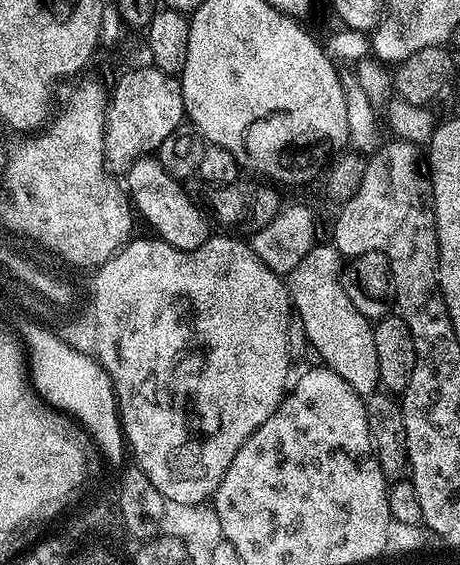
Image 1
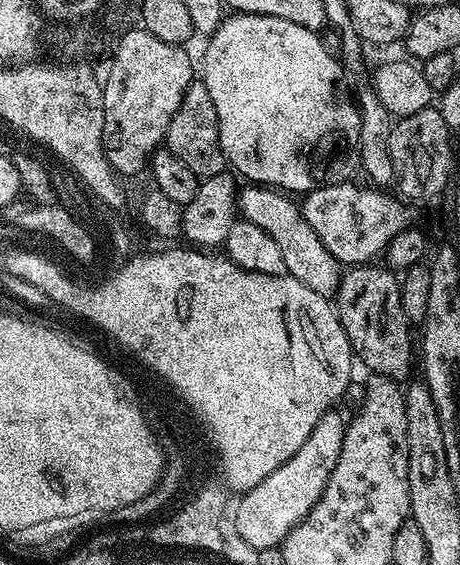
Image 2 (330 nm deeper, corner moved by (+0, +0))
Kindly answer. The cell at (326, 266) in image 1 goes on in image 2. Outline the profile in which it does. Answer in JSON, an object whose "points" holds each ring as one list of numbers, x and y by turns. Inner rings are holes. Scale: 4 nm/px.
{"points":[[244,186,238,192,238,212,241,217,254,226,262,226,270,238,278,246,282,254,282,262,287,275,293,276,298,282,310,286,318,294,329,298,335,297,336,292,340,289,340,278,342,275,342,265,339,260,322,246,322,238,314,234,310,222,306,222,303,207,296,204,291,195,277,190,271,186]]}

